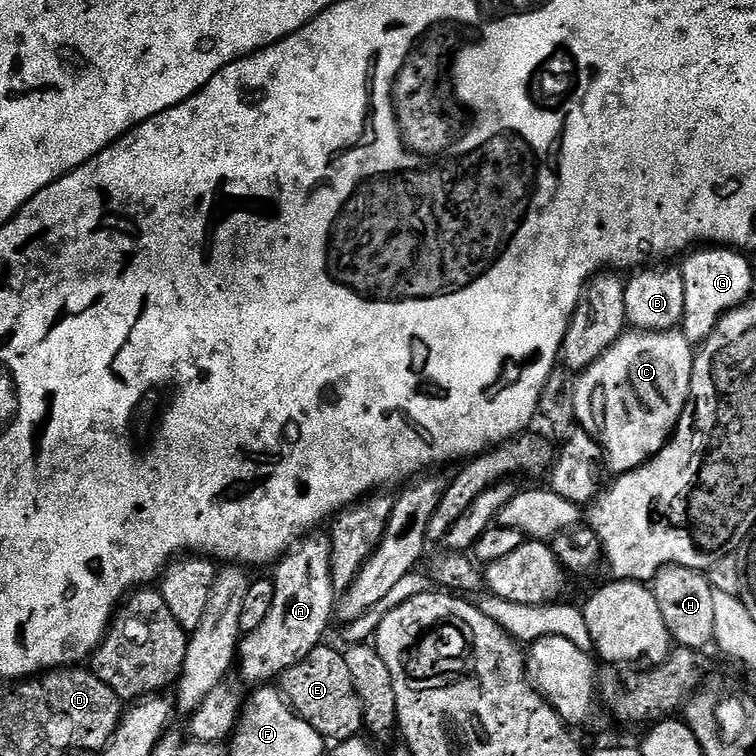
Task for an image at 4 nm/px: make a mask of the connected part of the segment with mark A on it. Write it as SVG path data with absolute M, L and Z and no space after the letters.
M308 534L275 565L276 589L274 606L258 630L247 633L238 649L238 672L251 686L264 686L275 681L290 666L302 662L310 650L321 647L324 631L338 608L338 593L332 585L332 542L327 535Z

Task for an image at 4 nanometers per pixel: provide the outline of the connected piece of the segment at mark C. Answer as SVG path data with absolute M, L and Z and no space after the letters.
M625 331L623 336L599 356L588 367L588 371L579 373L575 381L574 406L579 427L585 432L595 434L604 445L604 455L609 469L613 473L633 472L646 461L656 456L668 444L688 405L690 382L692 381L692 362L694 346L684 337L683 331L638 332Z

